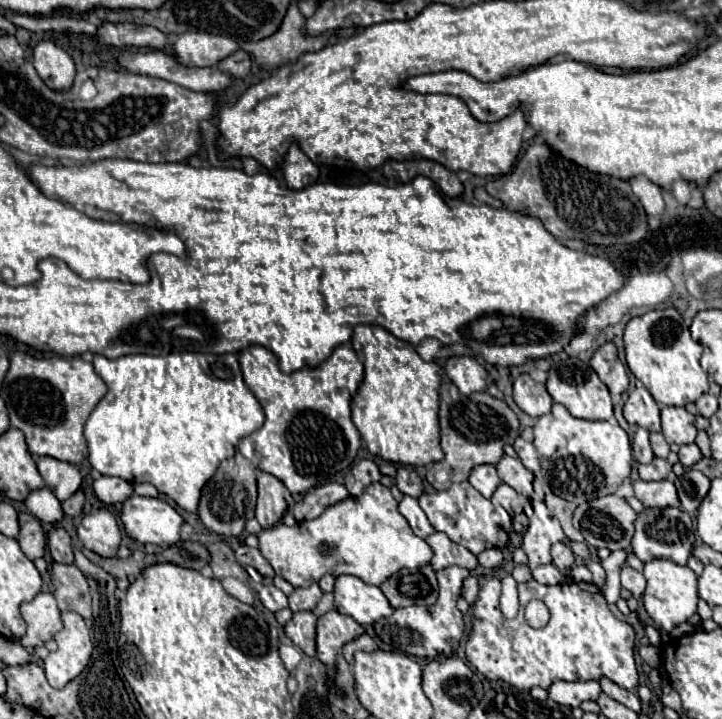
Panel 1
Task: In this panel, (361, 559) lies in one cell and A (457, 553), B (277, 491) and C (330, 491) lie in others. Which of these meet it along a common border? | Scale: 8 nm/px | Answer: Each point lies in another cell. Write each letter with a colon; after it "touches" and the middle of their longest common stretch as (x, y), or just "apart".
A: touches (430, 548)
B: touches (271, 526)
C: touches (338, 502)

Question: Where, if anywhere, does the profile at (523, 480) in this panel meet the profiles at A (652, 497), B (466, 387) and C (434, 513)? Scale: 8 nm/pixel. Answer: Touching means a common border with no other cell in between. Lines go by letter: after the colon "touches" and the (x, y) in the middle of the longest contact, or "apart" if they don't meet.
A: apart
B: apart
C: apart

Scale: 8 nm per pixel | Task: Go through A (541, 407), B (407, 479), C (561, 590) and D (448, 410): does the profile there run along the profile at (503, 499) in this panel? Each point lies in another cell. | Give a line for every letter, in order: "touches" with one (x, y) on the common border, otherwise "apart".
A: apart
B: apart
C: apart
D: apart

